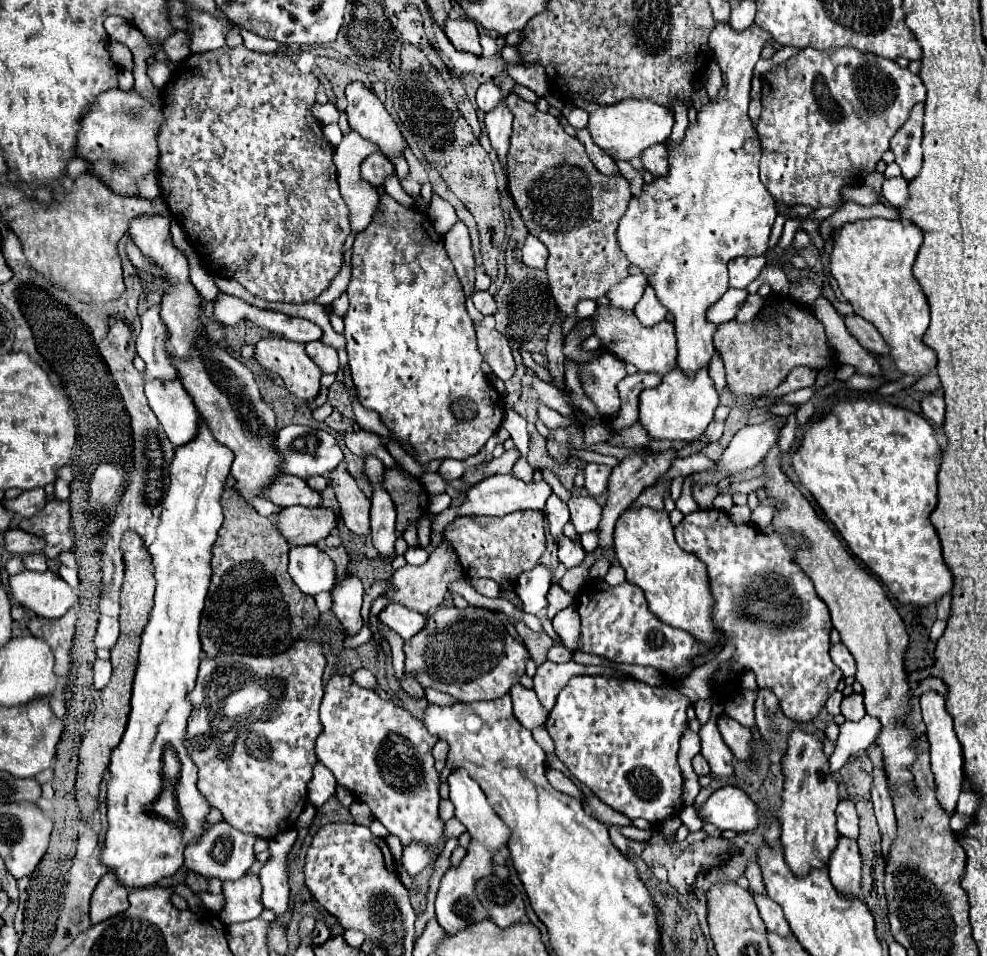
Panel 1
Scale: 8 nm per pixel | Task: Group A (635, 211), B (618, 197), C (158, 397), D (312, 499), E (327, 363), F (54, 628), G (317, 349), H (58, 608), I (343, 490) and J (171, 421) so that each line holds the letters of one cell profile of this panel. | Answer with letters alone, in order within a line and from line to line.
A
B
C J
D
E G
F
H
I

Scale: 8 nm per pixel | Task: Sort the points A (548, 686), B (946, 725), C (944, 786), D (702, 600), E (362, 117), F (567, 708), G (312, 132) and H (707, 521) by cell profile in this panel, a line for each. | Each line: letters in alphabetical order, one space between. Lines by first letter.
A
B C
D
E
F
G
H

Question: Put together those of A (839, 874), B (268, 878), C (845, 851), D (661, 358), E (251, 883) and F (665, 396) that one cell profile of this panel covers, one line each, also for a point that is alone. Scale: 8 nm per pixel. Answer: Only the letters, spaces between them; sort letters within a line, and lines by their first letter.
A C
B
D
E
F

